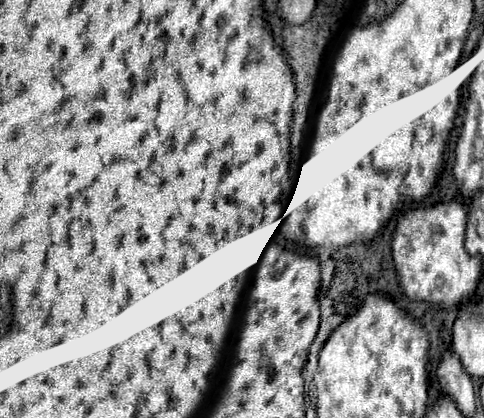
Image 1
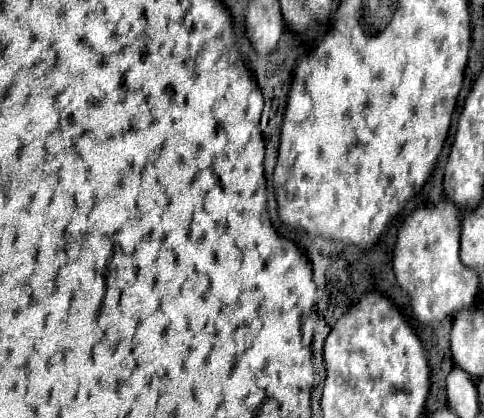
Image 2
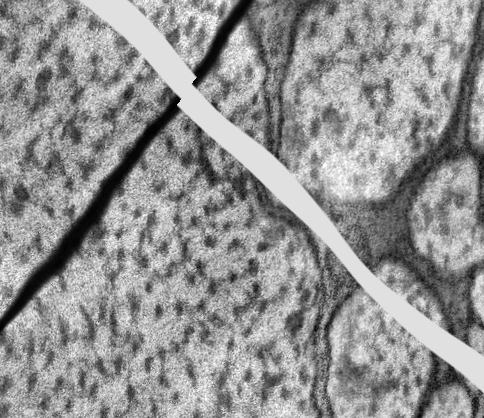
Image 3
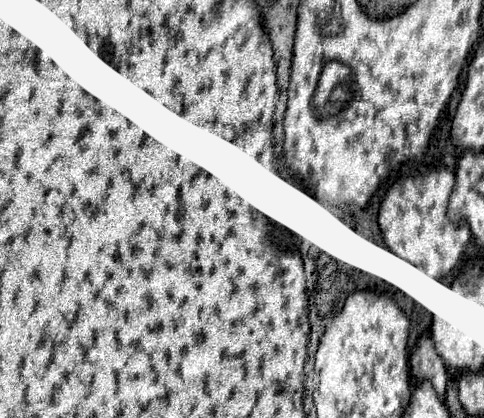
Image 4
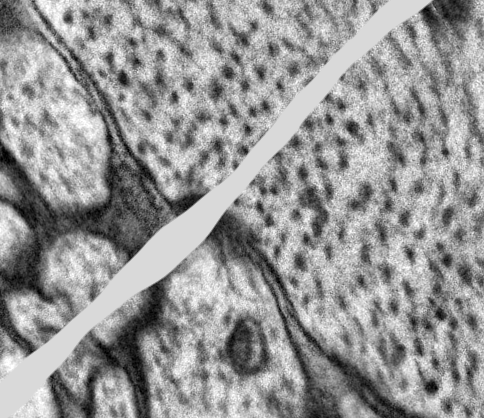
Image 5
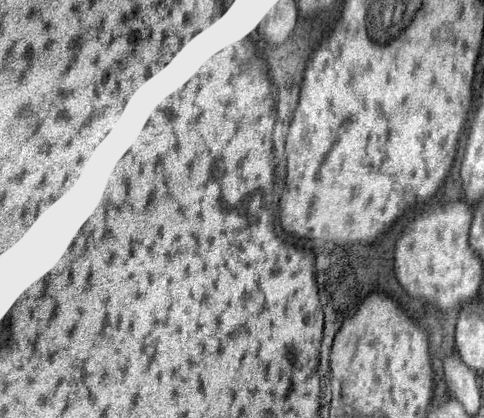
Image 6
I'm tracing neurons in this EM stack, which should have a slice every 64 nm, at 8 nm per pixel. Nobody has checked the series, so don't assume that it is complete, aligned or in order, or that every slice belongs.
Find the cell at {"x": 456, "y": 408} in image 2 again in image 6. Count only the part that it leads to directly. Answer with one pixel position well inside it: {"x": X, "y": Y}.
{"x": 462, "y": 383}

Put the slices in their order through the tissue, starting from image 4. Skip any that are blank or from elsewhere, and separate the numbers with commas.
4, 5, 1, 6, 3, 2

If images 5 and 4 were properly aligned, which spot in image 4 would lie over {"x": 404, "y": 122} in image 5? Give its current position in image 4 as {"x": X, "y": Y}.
{"x": 68, "y": 233}

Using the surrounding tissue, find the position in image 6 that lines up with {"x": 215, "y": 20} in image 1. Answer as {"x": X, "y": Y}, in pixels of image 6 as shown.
{"x": 183, "y": 17}

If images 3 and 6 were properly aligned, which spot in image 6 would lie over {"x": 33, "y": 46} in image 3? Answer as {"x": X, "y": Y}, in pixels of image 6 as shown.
{"x": 15, "y": 23}

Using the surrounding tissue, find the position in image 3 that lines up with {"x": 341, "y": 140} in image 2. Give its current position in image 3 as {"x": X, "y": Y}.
{"x": 354, "y": 98}

